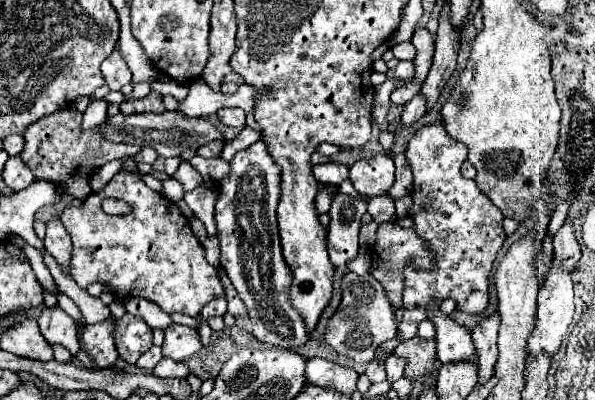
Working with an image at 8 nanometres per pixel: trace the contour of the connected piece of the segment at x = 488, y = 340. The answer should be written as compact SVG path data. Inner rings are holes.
M492 313L472 327L472 341L476 345L476 353L480 357L480 371L478 383L484 383L494 373L494 363L498 359L498 327L500 327L500 313Z

